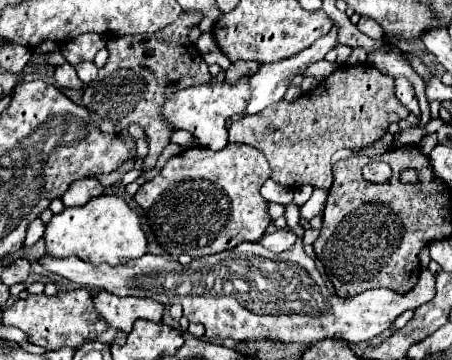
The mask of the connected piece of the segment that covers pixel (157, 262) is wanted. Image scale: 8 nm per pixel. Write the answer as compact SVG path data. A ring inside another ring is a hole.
M297 240L293 250L283 254L273 254L259 246L259 242L243 242L235 246L235 250L195 258L189 266L181 266L175 260L165 260L163 256L153 254L145 254L117 268L107 264L91 266L79 258L59 260L49 254L41 256L39 264L51 274L81 286L107 290L115 296L153 298L167 306L179 302L183 306L183 316L189 322L203 324L207 338L221 340L233 338L315 344L325 338L335 338L357 344L385 332L405 310L415 310L435 298L436 276L427 268L421 270L419 282L407 294L375 288L351 298L339 298L325 288L315 262L303 252L301 240Z

